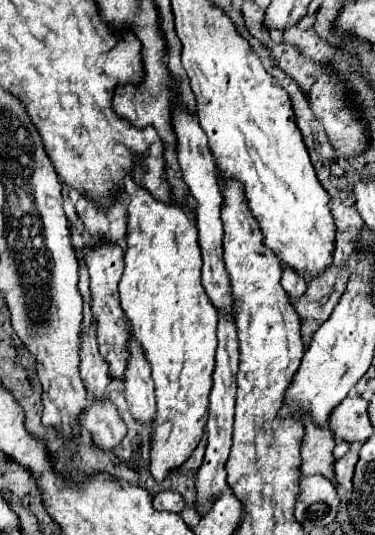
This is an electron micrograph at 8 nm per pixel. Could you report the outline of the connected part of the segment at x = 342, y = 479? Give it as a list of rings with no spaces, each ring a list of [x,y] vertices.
[[[347,451],[341,459],[335,461],[335,483],[337,487],[343,487],[345,491],[351,491],[351,479],[353,479],[353,467],[357,463],[357,453]]]

